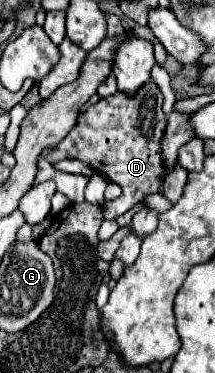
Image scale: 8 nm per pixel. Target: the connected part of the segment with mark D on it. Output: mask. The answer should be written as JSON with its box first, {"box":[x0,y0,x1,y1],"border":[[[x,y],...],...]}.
{"box":[45,82,167,220],"border":[[[147,82],[135,98],[125,94],[113,94],[109,98],[101,98],[97,104],[91,104],[85,112],[79,114],[77,124],[65,136],[61,146],[45,149],[47,162],[59,162],[65,158],[76,158],[91,166],[95,172],[109,176],[109,182],[115,182],[123,188],[123,198],[105,202],[103,214],[107,220],[115,220],[117,216],[131,210],[141,198],[147,194],[155,194],[163,190],[165,162],[161,154],[161,140],[165,134],[167,118],[161,110],[163,96],[153,82]]]}

